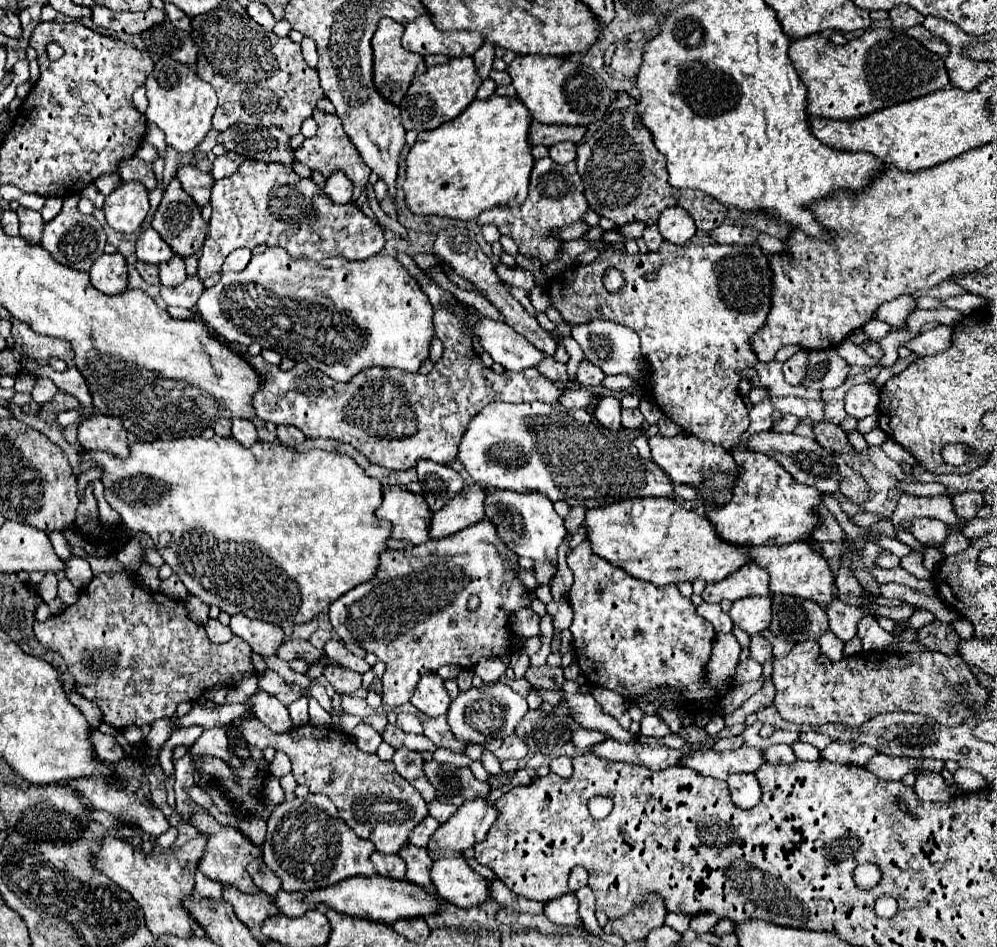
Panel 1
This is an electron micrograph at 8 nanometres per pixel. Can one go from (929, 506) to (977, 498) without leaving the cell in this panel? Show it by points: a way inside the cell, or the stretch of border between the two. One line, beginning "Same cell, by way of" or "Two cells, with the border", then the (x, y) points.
Two cells, with the border (952, 496), (953, 505), (955, 511), (958, 513), (958, 516), (960, 517), (960, 520), (968, 521)

